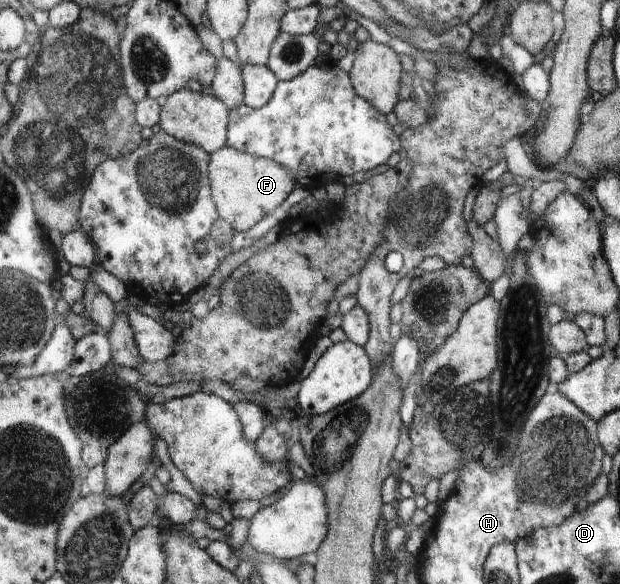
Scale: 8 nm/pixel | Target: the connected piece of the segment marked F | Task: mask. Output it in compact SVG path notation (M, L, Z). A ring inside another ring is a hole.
M227 145L218 152L212 153L212 157L210 157L210 187L212 187L212 199L216 202L221 219L230 223L236 232L248 232L257 224L257 221L282 205L282 202L296 187L296 183L290 177L288 170L278 165L274 160L259 158Z

